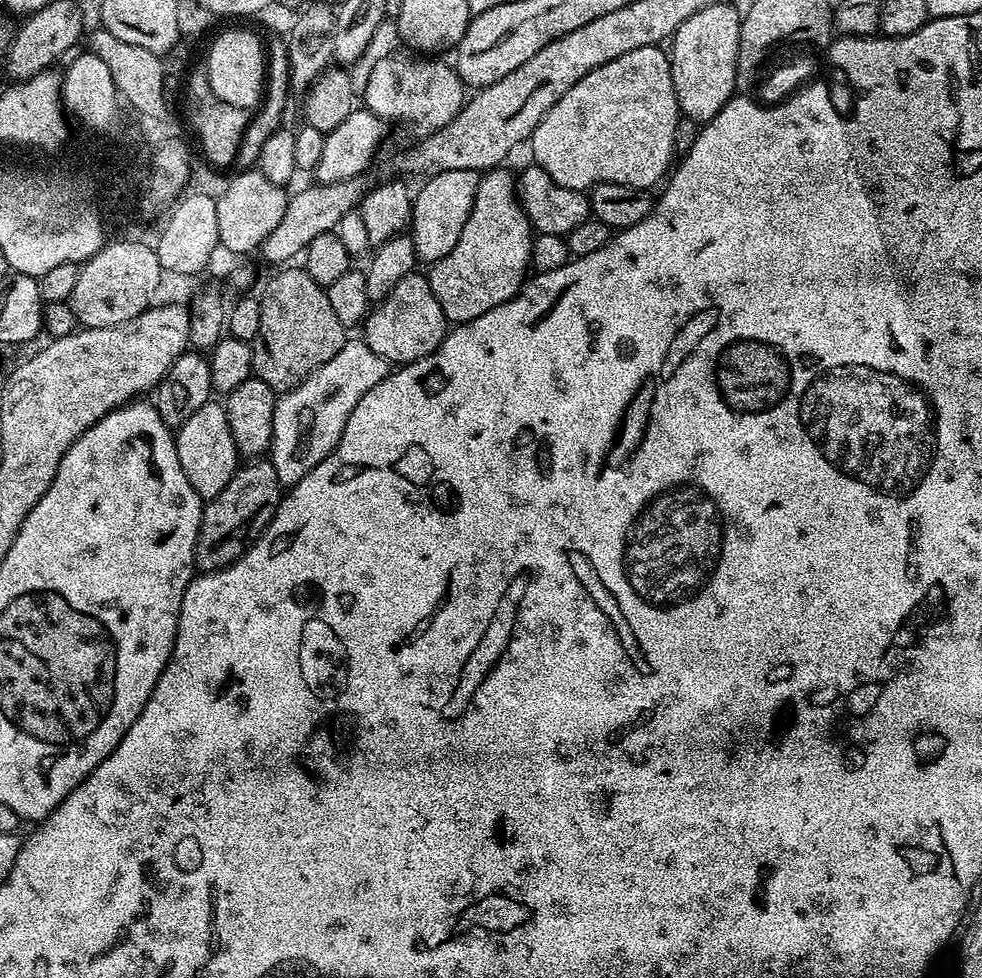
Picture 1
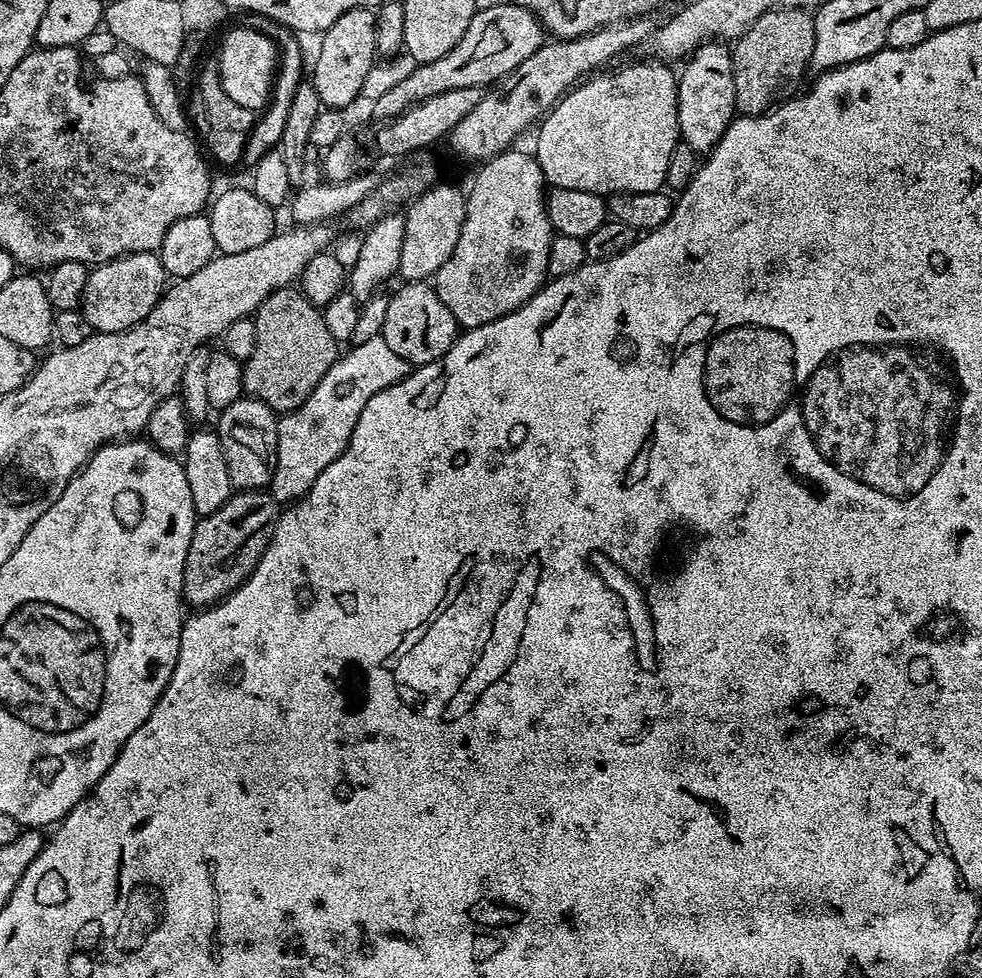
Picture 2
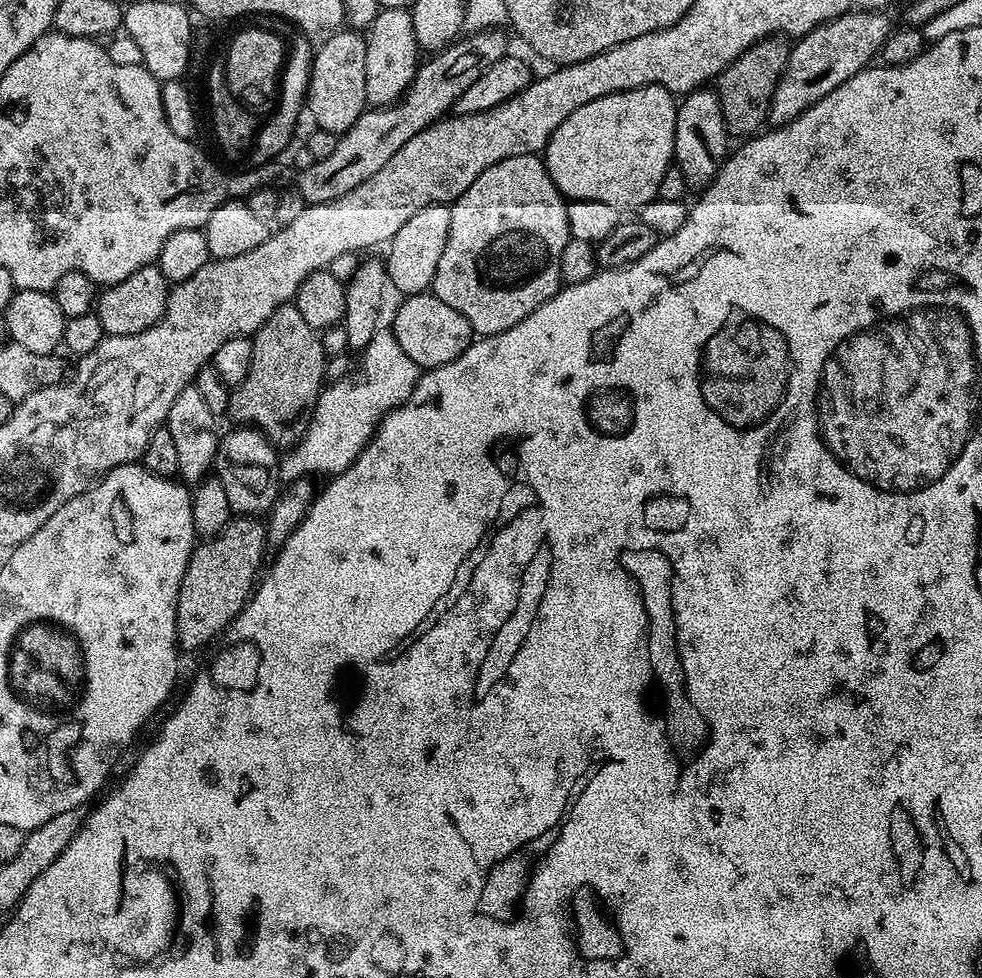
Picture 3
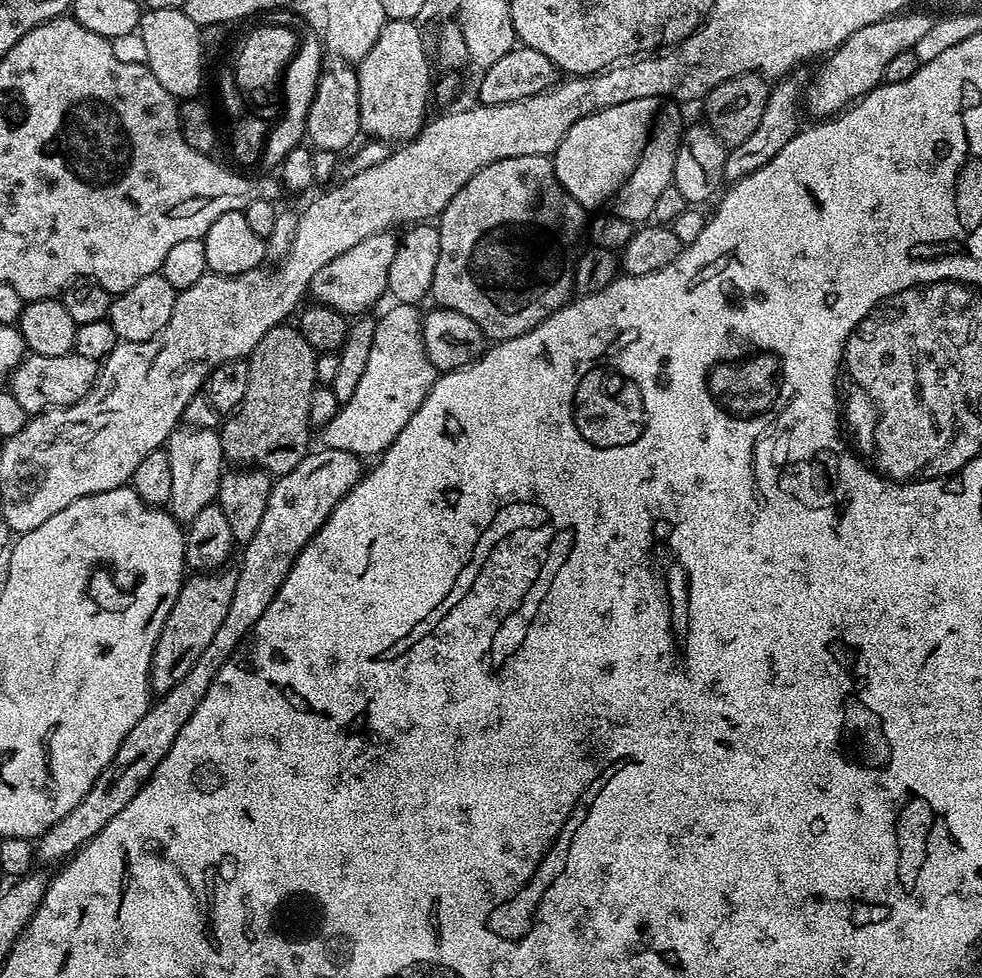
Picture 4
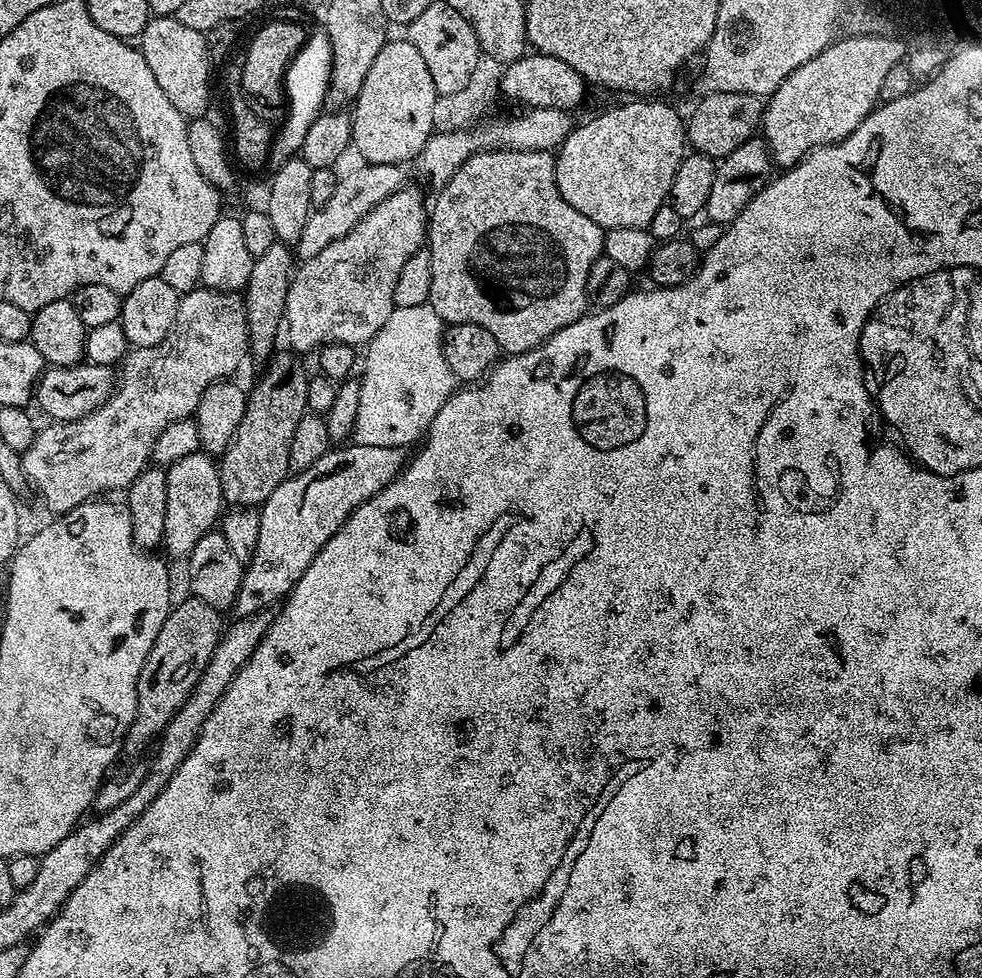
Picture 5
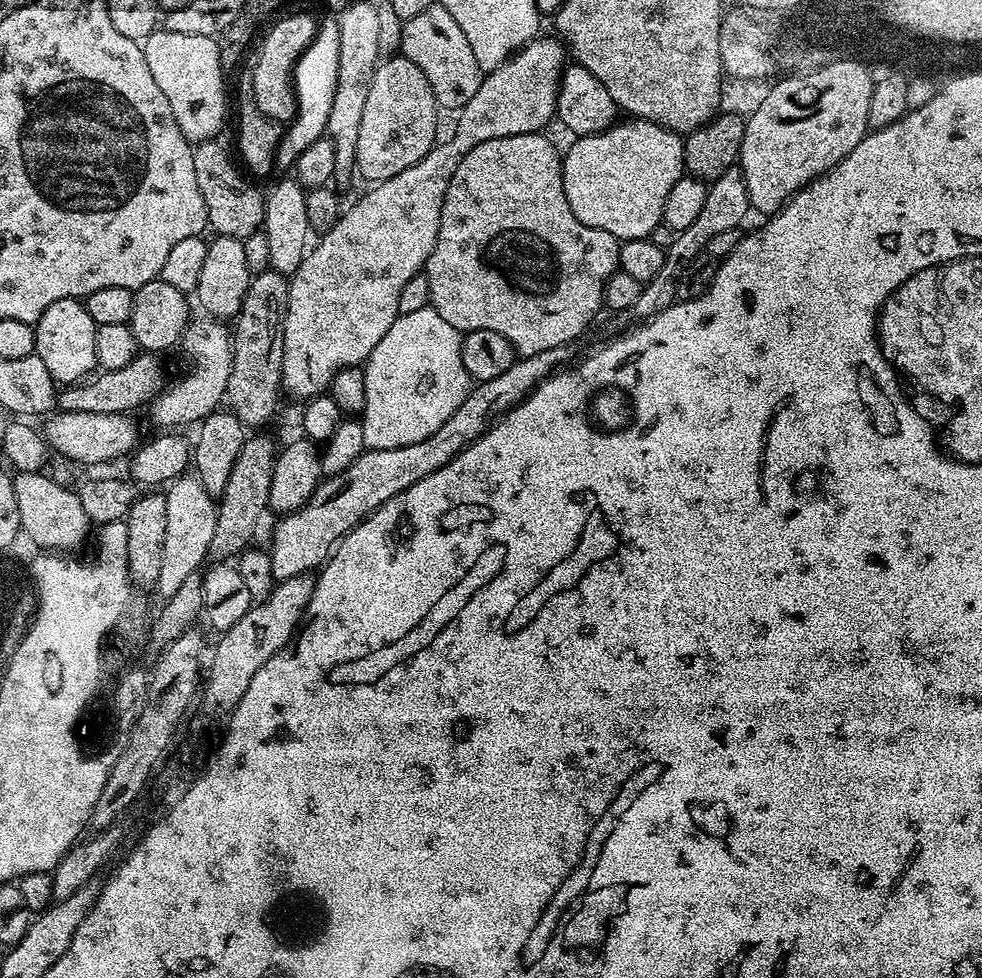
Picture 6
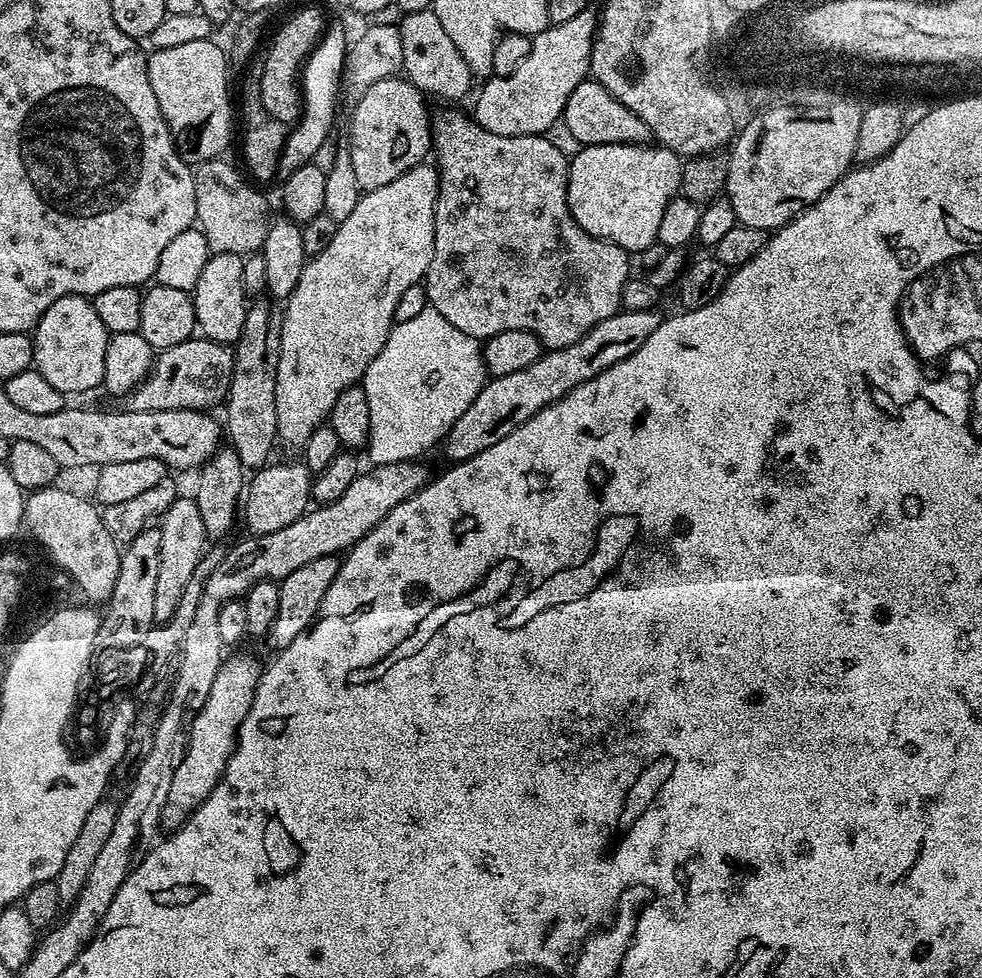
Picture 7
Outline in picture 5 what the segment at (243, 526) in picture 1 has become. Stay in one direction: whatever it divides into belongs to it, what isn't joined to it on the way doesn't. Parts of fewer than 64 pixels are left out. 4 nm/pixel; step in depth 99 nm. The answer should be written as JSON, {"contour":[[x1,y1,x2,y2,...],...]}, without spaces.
{"contour":[[195,598,187,599,181,604,179,601,169,612,166,622,162,622,162,630,158,630,150,654,146,654,142,674,136,676,136,717,124,736,122,748,125,753,140,752,148,743,151,745,170,718,174,718,192,697,226,627,226,620,220,617,223,616,221,609]]}

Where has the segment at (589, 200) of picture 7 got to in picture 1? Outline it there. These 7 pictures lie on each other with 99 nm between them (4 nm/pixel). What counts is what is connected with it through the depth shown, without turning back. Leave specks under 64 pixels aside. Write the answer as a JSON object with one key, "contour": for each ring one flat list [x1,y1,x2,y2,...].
{"contour":[[655,44,642,46,638,50,630,50,630,54,622,54,622,58,614,58,614,62,606,62,606,66,598,66,598,70,590,70,590,74,586,74,586,78,582,78,577,84,570,86,570,90,566,90,566,94,562,94,562,98,558,98,556,105,544,115,542,122,538,122,538,126,531,134,531,159,539,168,546,170,546,174,550,174,550,178,558,186,591,190,598,184,621,184,622,186,634,186,635,188,652,190,655,189,656,183,659,185,669,175,670,165,673,163,675,153,674,128,677,126,681,115,678,98,674,94,672,61,669,53,663,47]]}

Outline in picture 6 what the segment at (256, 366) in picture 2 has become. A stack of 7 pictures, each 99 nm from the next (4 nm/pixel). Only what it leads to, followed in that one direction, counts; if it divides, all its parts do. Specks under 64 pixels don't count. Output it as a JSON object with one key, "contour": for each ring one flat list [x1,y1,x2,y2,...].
{"contour":[[252,434,247,437,238,454,238,462,234,462,234,470,230,470,230,478,226,480,226,490,218,498,216,506,216,525,214,535,210,537,208,560,212,562,232,562,253,543,252,531,256,523,269,511,271,479,274,475,278,445,264,434]]}

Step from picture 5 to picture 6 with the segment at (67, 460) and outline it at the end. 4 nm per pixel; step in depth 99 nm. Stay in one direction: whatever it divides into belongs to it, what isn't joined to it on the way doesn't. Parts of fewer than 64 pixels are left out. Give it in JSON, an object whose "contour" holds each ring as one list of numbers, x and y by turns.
{"contour":[[216,318,193,319,184,332,182,349,192,359,193,368,181,380,165,386,151,401,152,420,160,430,180,430,183,424,199,425,201,420,217,411,225,399,232,365,232,337,227,323]]}

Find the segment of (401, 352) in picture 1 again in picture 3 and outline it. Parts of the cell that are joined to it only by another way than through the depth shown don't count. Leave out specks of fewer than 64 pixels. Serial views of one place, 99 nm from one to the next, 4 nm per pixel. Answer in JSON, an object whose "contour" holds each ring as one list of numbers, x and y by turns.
{"contour":[[431,291,419,292,416,296,404,296,400,309,390,324,390,331,398,338,398,344,410,362,414,362,421,370,437,368,446,362,454,362,458,354,469,348,474,339,470,322,458,310,446,306,442,298,432,295]]}

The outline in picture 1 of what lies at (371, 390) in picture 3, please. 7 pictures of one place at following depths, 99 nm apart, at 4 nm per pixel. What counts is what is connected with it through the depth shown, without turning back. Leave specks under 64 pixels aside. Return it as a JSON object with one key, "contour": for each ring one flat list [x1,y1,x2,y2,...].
{"contour":[[348,338,330,362,318,366,314,374,277,399,272,419,270,459,281,485,297,484,314,470,314,466,318,466,318,462,331,454,342,438,342,430,346,430,346,418,350,418,354,406,362,402,362,394,378,386,389,371,388,361,374,354,363,339]]}

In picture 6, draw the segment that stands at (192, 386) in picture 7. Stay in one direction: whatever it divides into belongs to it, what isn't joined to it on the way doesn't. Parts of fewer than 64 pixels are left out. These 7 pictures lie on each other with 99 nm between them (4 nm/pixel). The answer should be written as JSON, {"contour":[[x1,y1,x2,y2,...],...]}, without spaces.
{"contour":[[140,350,133,360,126,362,126,366,118,370,101,371,100,376,93,375,83,382,61,387,58,392,59,411,82,414,135,413,135,408,142,407,144,403,145,407,155,400,157,394,166,386,164,368,160,365,160,360,161,357,157,353]]}

